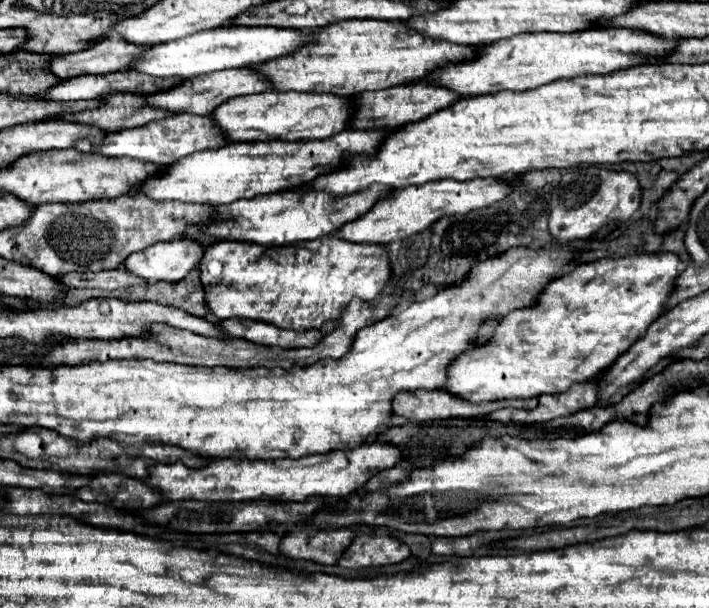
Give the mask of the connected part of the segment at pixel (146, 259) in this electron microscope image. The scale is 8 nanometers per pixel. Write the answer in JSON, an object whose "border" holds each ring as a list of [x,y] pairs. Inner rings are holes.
{"border":[[[190,238],[168,240],[148,246],[126,258],[126,270],[150,282],[180,282],[202,260],[204,248]]]}

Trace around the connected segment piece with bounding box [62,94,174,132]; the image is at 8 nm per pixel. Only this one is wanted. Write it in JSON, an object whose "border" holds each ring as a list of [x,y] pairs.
{"border":[[[110,94],[106,104],[98,110],[86,110],[82,114],[64,114],[62,120],[76,120],[88,126],[98,126],[106,132],[116,132],[124,128],[138,128],[154,120],[172,116],[174,112],[154,108],[146,102],[142,94]]]}

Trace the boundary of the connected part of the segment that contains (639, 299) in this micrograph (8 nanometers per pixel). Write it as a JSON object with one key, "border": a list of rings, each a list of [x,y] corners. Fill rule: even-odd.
{"border":[[[656,252],[656,254],[634,254],[634,256],[624,256],[624,258],[604,258],[598,262],[590,262],[590,264],[580,264],[574,266],[570,272],[566,272],[564,276],[552,280],[542,294],[538,294],[536,304],[528,306],[528,308],[518,308],[508,312],[504,318],[500,318],[494,336],[482,344],[482,346],[474,346],[470,350],[466,350],[464,354],[460,354],[450,366],[448,366],[448,376],[446,376],[446,384],[442,386],[442,390],[446,390],[452,396],[464,398],[468,402],[488,402],[488,400],[504,400],[504,398],[538,398],[542,394],[558,394],[562,390],[568,390],[572,384],[576,382],[588,382],[594,374],[604,372],[608,366],[612,366],[616,362],[618,356],[622,356],[638,338],[642,338],[642,334],[648,330],[648,326],[660,316],[660,312],[666,306],[666,298],[670,296],[670,288],[674,278],[678,276],[678,256],[670,254],[670,252]]]}

